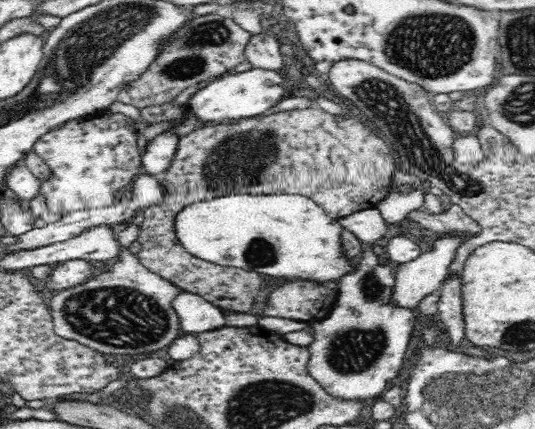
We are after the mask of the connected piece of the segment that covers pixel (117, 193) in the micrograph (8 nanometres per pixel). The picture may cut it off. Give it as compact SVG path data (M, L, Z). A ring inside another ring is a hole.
M101 110L66 122L65 126L50 130L36 140L32 150L53 171L53 178L47 182L41 181L40 189L49 212L64 215L73 211L103 209L116 205L122 199L121 192L127 190L131 182L141 174L143 161L138 149L140 129L141 125L125 114L119 114L119 112L111 114L107 110Z

